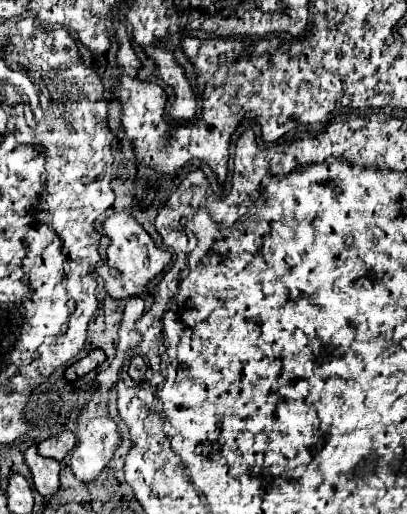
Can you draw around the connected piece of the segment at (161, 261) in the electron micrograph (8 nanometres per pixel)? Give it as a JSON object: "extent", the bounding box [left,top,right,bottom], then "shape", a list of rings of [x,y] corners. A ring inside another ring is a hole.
{"extent":[96,212,172,300],"shape":[[[114,212],[104,222],[104,234],[110,236],[112,242],[108,248],[108,260],[106,264],[96,268],[96,274],[104,280],[104,288],[114,300],[124,300],[144,294],[148,282],[156,278],[172,260],[170,250],[158,248],[150,238],[150,234],[126,212]]]}

